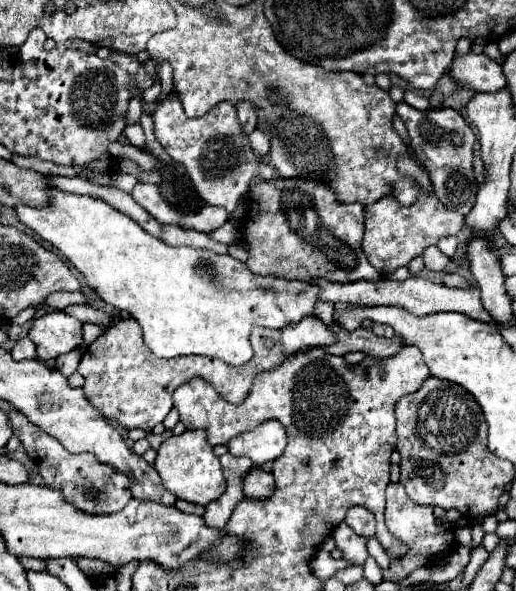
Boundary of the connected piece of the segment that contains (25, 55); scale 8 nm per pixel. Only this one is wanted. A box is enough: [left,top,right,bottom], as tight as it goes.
[20,28,46,62]

